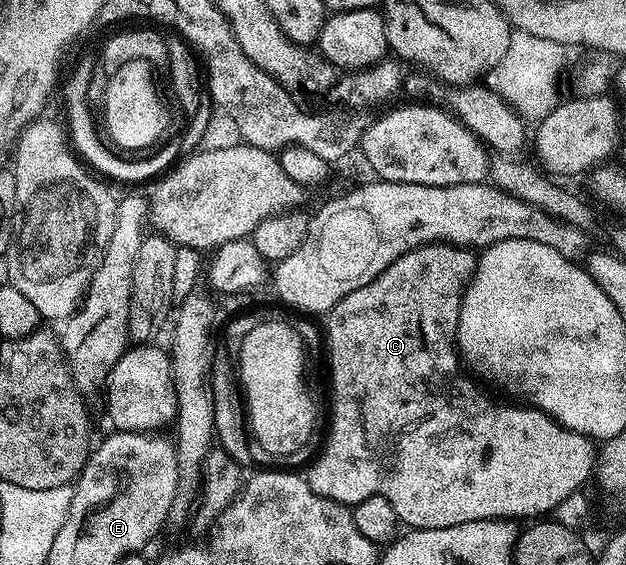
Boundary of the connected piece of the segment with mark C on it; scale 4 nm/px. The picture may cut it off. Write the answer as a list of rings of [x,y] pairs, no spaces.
[[[435,243],[433,245],[421,245],[419,249],[409,249],[404,255],[400,255],[400,259],[396,259],[384,270],[376,279],[372,279],[372,283],[368,283],[364,287],[360,287],[360,291],[352,291],[352,295],[344,295],[344,299],[340,299],[340,303],[336,303],[336,307],[332,307],[326,321],[326,349],[330,352],[330,389],[334,392],[334,402],[330,405],[330,434],[326,437],[326,446],[322,449],[322,454],[314,461],[314,466],[304,473],[306,481],[312,487],[312,491],[316,491],[316,495],[327,497],[333,501],[339,501],[341,505],[353,507],[360,504],[364,499],[368,499],[372,495],[384,495],[384,499],[388,499],[388,503],[392,503],[392,511],[396,511],[399,522],[403,526],[410,529],[439,529],[440,527],[456,527],[460,523],[472,523],[473,521],[493,521],[495,519],[510,519],[508,517],[530,517],[526,519],[538,519],[543,515],[553,514],[554,508],[561,501],[568,499],[568,495],[579,492],[583,488],[589,477],[593,478],[596,473],[596,445],[589,437],[580,435],[576,431],[566,429],[553,417],[549,417],[543,413],[541,409],[533,407],[523,407],[518,403],[510,403],[514,405],[501,405],[498,401],[493,401],[488,394],[482,389],[477,389],[464,374],[458,370],[460,366],[460,354],[458,351],[458,320],[460,319],[460,307],[462,306],[462,297],[466,294],[466,286],[470,277],[474,274],[476,266],[476,257],[469,248],[460,245],[451,245],[449,243]]]

